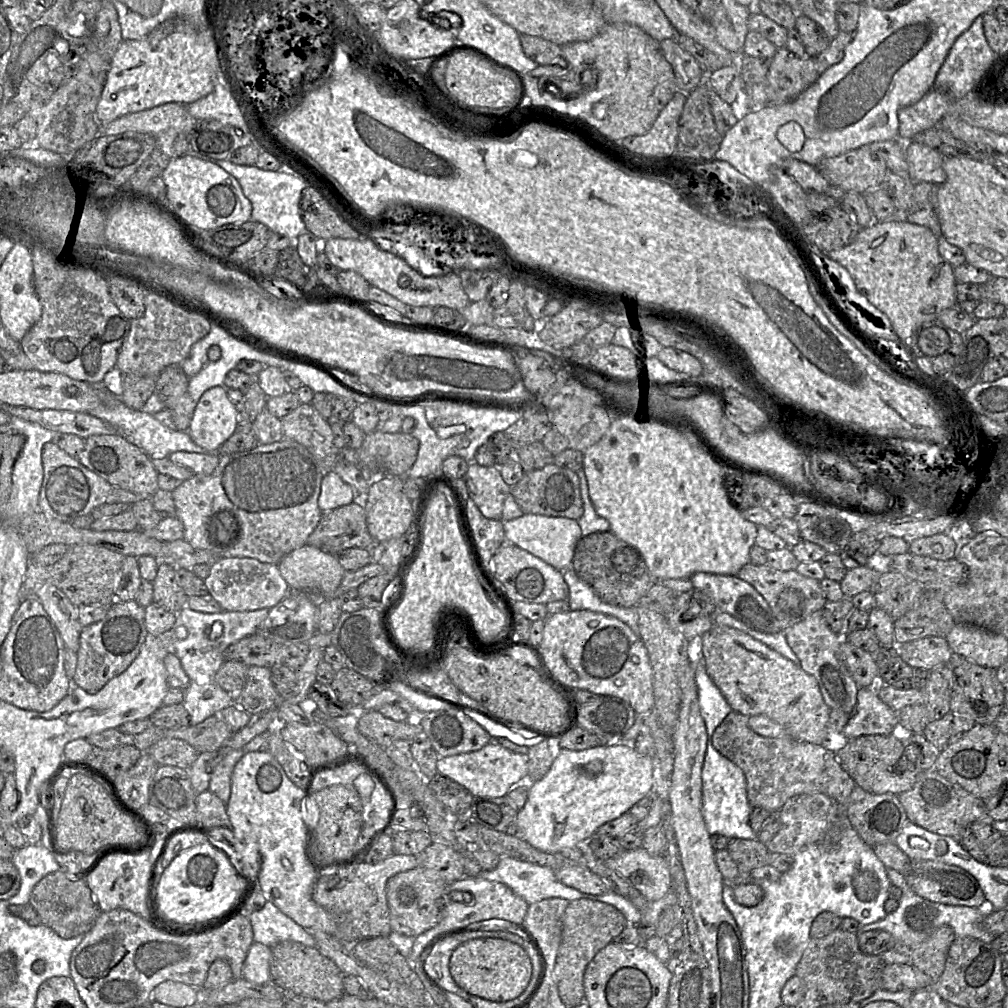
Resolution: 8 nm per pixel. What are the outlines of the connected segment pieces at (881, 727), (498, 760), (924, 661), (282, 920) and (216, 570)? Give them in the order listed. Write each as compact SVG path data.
M859 688L856 706L842 731L842 740L864 735L890 735L897 733L898 712L884 703L875 688Z
M488 743L477 751L439 757L437 772L466 788L474 797L502 797L527 780L528 756L512 752L498 743Z
M940 636L919 638L897 647L906 664L929 671L945 665L952 655L946 638Z
M267 901L261 910L250 913L248 918L256 943L273 947L280 942L294 941L308 947L316 946L312 933L285 915L271 901Z
M249 557L219 558L210 566L210 574L204 579L204 584L224 611L254 611L263 608L272 608L282 601L289 593L290 587L282 577L278 565L263 563Z

